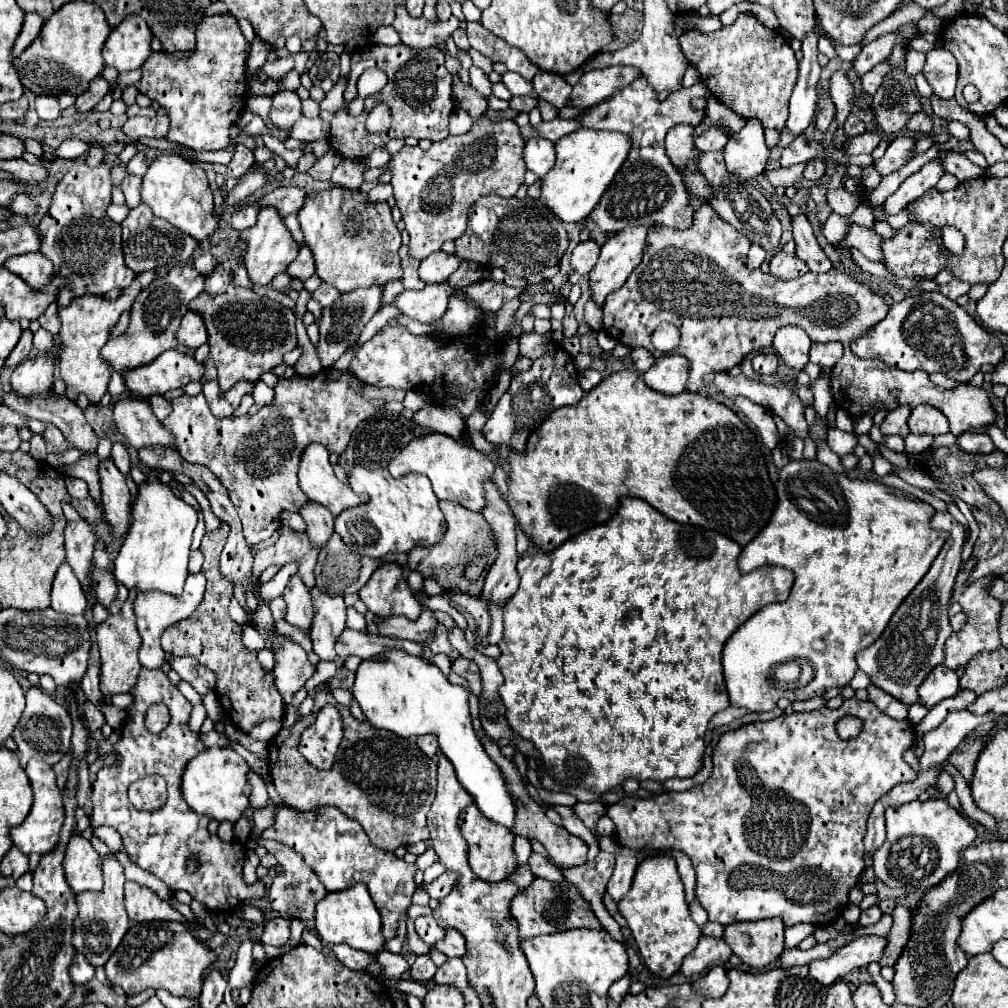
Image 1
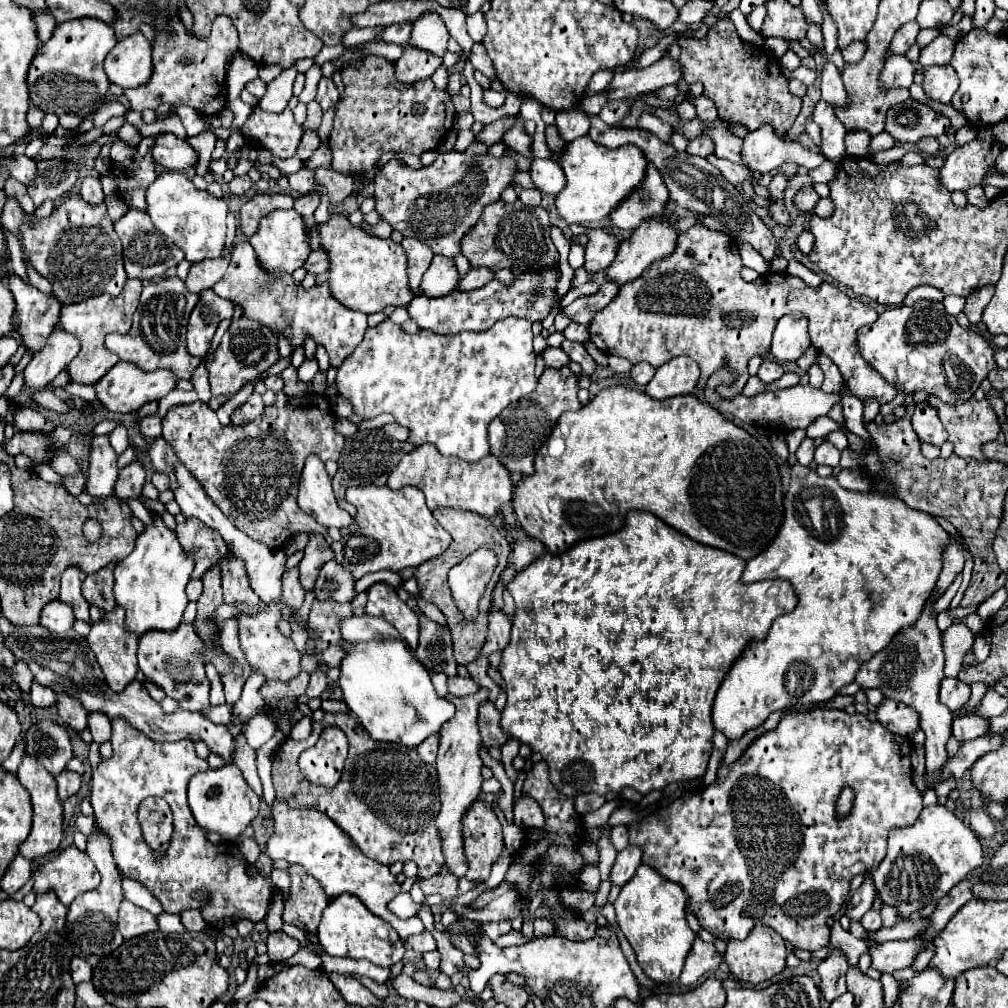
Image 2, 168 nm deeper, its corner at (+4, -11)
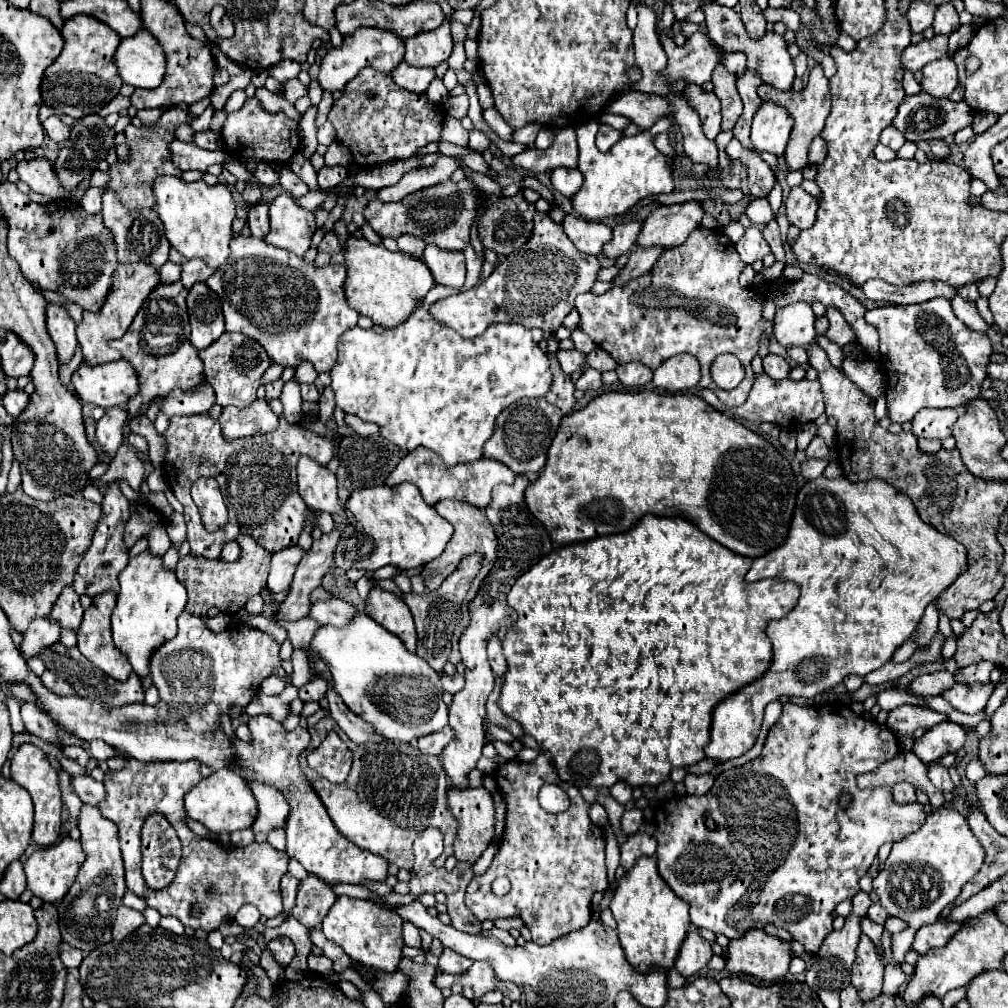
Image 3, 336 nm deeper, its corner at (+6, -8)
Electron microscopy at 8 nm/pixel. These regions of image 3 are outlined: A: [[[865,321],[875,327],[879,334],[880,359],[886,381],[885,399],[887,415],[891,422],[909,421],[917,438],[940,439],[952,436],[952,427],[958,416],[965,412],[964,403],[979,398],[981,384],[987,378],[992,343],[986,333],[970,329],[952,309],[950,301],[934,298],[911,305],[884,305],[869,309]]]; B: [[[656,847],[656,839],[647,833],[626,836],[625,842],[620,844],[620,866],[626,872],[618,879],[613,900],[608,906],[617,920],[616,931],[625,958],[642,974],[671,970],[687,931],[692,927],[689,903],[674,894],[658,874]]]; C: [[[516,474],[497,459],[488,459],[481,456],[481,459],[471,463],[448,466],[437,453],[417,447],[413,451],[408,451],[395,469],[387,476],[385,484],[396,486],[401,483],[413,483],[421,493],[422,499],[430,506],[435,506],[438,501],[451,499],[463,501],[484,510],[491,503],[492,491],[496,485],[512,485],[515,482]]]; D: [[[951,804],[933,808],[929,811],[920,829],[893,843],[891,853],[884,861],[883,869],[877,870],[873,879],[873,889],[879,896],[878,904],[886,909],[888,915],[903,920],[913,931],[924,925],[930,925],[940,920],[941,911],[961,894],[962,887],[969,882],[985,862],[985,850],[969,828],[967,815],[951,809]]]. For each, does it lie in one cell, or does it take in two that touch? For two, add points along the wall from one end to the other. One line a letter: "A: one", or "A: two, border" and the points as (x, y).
A: two, border (963, 405), (959, 404), (943, 408), (925, 407), (910, 422)
B: two, border (654, 855), (642, 856), (626, 871)
C: one
D: one

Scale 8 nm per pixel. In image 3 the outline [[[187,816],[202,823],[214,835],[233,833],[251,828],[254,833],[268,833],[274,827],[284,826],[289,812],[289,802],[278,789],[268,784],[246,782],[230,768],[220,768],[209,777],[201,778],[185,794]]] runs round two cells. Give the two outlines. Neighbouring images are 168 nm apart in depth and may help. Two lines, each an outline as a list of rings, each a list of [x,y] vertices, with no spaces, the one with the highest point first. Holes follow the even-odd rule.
[[[229,767],[220,768],[209,777],[201,778],[201,781],[185,794],[184,807],[189,818],[202,823],[214,835],[248,829],[258,815],[257,800],[254,799],[248,782]]]
[[[248,782],[254,799],[257,800],[258,815],[251,824],[254,833],[268,833],[274,827],[284,826],[289,812],[289,802],[278,789],[268,784]]]

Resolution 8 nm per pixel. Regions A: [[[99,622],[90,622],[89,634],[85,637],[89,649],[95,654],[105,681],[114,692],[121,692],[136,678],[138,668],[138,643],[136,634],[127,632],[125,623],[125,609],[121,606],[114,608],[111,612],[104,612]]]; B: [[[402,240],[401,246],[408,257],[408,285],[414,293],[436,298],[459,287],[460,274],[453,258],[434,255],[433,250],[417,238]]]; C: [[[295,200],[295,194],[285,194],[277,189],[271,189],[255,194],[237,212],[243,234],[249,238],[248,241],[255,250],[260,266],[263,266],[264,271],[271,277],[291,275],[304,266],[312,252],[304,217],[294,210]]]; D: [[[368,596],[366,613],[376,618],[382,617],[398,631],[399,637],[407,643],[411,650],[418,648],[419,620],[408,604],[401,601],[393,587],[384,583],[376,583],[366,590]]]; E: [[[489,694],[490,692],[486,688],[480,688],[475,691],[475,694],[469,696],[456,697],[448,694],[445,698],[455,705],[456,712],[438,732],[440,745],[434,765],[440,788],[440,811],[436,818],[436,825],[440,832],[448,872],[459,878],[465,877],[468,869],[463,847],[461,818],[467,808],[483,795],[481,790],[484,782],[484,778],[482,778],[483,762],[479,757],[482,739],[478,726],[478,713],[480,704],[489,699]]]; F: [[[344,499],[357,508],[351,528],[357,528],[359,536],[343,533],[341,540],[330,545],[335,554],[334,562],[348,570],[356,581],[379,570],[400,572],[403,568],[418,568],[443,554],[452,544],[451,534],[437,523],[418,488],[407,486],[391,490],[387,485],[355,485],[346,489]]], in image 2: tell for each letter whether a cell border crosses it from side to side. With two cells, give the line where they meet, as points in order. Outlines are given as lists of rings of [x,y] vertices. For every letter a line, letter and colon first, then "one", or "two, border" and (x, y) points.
A: one
B: two, border (434, 255), (420, 277), (419, 289), (421, 291)
C: two, border (293, 209), (273, 209), (259, 221), (257, 231), (249, 238)
D: one
E: one
F: one

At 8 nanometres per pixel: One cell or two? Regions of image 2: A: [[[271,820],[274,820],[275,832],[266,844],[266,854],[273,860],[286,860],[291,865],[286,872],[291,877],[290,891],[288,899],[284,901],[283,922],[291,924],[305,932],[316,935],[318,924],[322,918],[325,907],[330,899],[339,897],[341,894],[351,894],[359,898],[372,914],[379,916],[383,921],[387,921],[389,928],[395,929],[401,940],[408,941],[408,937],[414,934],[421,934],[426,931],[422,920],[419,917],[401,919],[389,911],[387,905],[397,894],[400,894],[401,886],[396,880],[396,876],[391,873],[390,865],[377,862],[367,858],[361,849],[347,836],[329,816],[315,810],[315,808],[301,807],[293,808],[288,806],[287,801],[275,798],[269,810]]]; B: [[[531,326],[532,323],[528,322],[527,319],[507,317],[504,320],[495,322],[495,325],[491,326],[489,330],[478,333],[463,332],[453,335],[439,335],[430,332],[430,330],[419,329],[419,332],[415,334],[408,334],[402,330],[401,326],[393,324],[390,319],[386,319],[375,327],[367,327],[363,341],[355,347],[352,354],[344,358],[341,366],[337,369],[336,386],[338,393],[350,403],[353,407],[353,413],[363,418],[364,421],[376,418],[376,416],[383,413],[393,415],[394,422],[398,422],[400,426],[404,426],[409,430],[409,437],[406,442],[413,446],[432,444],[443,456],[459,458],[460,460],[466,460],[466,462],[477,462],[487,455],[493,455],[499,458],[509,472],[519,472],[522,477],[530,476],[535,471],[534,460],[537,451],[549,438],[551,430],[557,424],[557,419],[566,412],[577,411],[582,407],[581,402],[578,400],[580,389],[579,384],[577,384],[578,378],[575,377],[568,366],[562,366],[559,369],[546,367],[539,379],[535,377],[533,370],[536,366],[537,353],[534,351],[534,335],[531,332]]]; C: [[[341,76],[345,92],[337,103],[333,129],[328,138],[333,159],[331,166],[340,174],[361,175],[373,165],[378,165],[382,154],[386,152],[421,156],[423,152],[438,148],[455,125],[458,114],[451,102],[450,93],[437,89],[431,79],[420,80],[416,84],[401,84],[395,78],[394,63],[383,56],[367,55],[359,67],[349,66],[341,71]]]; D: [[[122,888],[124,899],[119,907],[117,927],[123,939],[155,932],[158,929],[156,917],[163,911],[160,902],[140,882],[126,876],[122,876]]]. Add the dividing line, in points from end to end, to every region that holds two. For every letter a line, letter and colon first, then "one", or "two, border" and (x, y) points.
A: two, border (291, 865), (298, 863), (318, 882), (329, 899)
B: two, border (538, 379), (533, 391), (512, 402), (488, 424), (487, 442), (490, 454)
C: one
D: two, border (124, 899), (126, 898), (156, 916)

